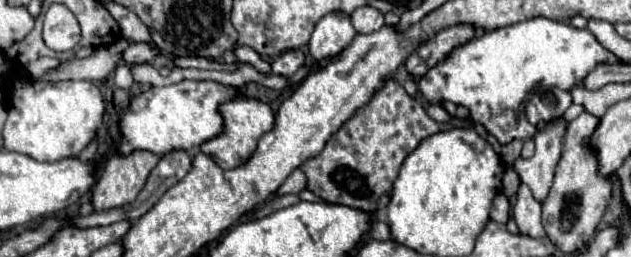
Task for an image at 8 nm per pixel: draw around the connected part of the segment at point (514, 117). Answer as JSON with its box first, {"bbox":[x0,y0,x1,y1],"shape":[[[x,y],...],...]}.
{"bbox":[419,17,615,143],"shape":[[[535,17],[529,21],[521,21],[509,27],[501,27],[495,31],[487,31],[479,39],[471,39],[465,45],[453,49],[447,61],[429,69],[425,77],[419,79],[419,91],[431,103],[451,101],[455,105],[463,105],[471,111],[471,119],[481,123],[491,135],[497,137],[499,143],[509,143],[513,139],[527,140],[536,134],[536,127],[527,122],[524,111],[519,111],[527,95],[541,81],[547,81],[547,87],[559,87],[571,91],[577,85],[583,85],[583,79],[603,63],[615,63],[615,55],[607,51],[589,29],[577,29],[573,25],[551,21],[545,17]]]}

